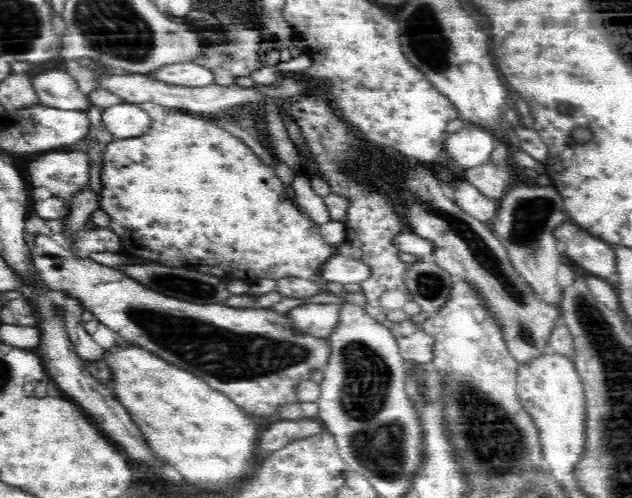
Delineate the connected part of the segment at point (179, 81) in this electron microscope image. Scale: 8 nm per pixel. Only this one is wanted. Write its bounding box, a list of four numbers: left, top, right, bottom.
[146,61,214,86]

